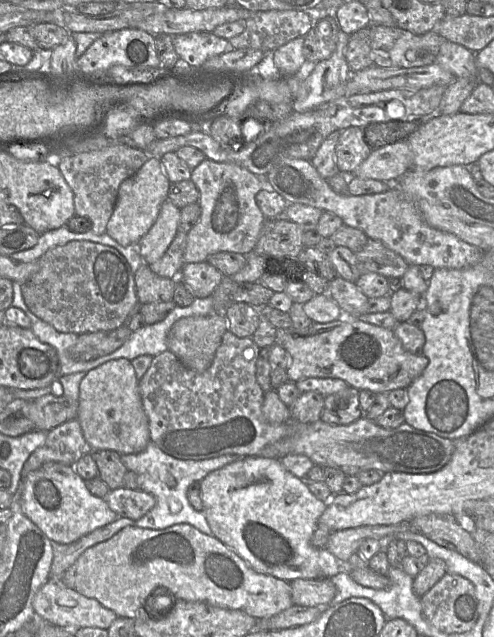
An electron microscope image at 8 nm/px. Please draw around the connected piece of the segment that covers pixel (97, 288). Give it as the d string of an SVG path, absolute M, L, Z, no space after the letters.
M73 240L49 249L37 262L37 272L21 284L23 299L34 315L59 332L77 335L109 332L122 326L130 318L131 312L138 311L141 305L136 295L135 274L124 256L113 247L86 240Z

